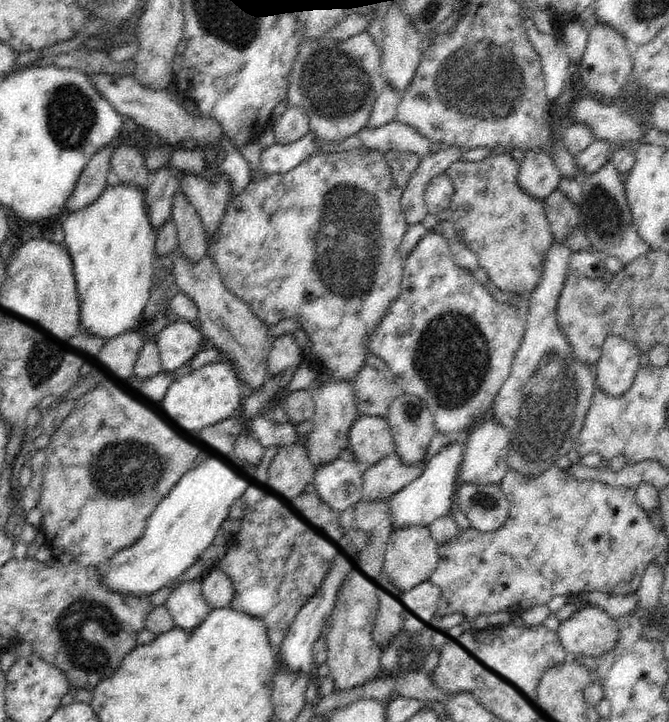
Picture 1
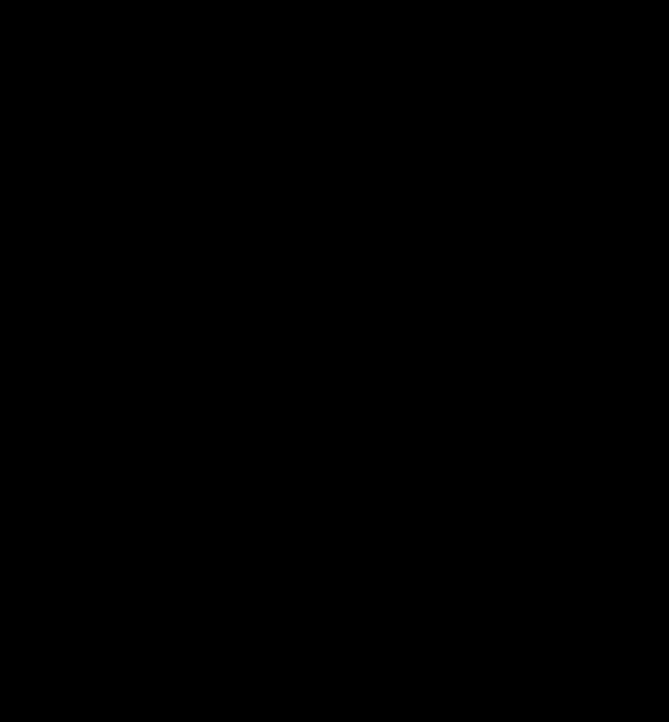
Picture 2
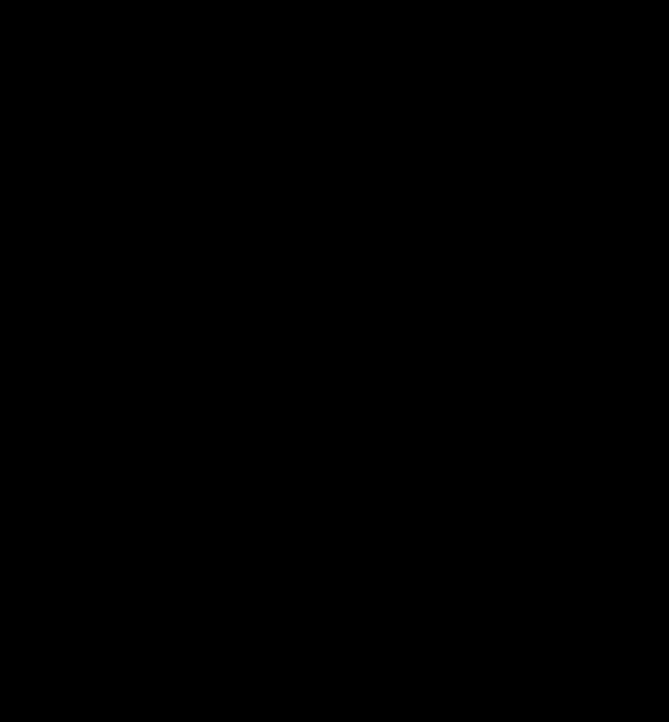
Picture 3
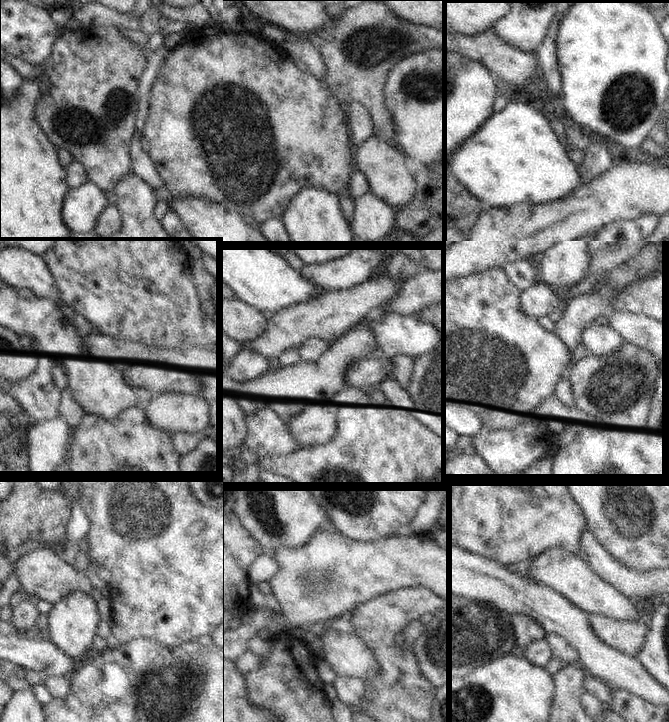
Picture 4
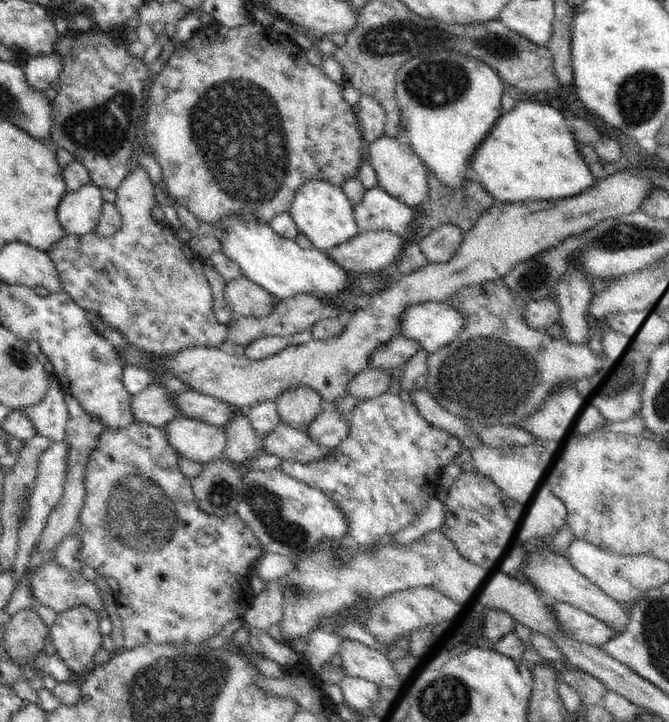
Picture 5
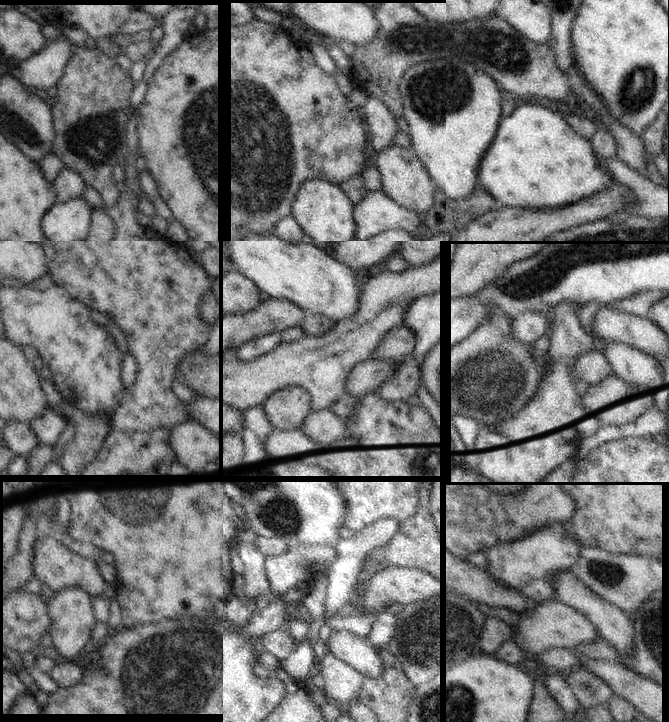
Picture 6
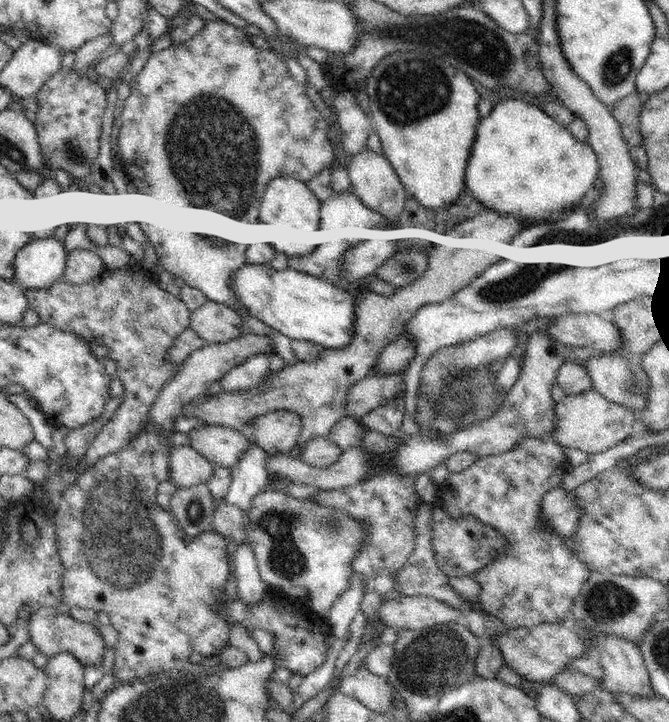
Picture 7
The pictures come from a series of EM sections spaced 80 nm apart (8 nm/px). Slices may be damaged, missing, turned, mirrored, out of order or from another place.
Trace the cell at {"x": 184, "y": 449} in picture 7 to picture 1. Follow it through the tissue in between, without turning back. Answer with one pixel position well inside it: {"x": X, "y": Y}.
{"x": 411, "y": 554}

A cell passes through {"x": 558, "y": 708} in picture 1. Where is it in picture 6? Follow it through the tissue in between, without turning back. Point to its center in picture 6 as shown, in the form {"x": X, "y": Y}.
{"x": 53, "y": 563}

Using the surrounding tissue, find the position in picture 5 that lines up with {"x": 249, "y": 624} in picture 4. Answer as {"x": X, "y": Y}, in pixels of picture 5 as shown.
{"x": 251, "y": 624}

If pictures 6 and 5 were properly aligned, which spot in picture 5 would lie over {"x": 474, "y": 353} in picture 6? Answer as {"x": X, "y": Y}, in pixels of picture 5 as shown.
{"x": 474, "y": 348}

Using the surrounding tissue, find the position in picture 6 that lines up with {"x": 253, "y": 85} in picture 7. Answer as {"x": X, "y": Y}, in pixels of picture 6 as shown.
{"x": 288, "y": 77}

